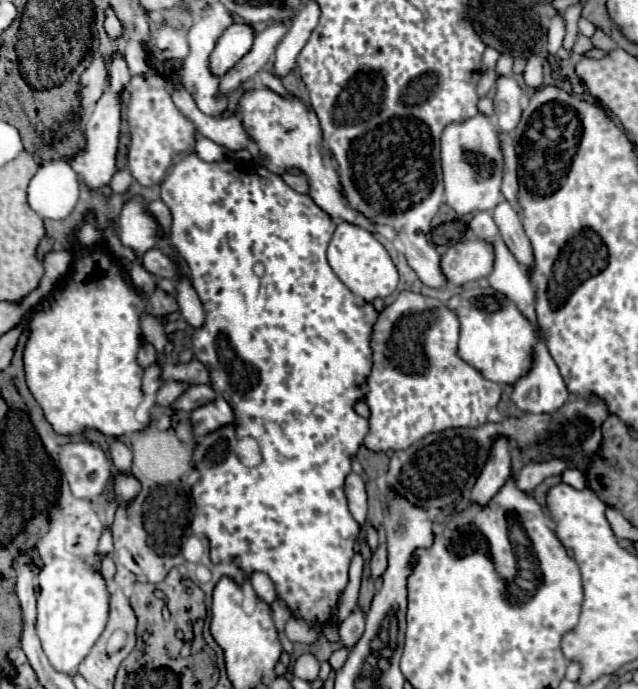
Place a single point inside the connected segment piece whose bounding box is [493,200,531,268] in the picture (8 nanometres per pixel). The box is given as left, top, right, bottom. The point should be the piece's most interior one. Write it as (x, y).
(508, 221)

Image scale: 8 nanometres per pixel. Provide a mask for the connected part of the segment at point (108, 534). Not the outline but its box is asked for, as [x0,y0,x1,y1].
[97,528,114,557]

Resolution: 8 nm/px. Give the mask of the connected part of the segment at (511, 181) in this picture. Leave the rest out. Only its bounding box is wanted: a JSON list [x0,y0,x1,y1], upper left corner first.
[499,132,519,204]

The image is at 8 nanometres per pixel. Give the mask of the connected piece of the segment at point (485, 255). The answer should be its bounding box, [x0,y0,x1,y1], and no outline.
[441,240,491,286]

